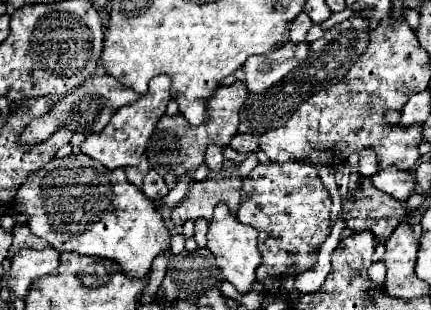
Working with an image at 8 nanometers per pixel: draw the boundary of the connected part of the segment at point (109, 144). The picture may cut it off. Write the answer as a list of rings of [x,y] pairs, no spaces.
[[[158,75],[156,79],[150,81],[148,93],[142,95],[136,103],[118,109],[116,115],[112,115],[112,121],[100,131],[100,133],[92,133],[86,137],[86,141],[82,143],[80,151],[86,153],[88,157],[100,161],[102,165],[106,165],[108,169],[118,169],[118,167],[128,167],[128,165],[138,165],[140,157],[146,149],[146,143],[156,127],[156,121],[164,115],[166,105],[170,101],[170,87],[172,87],[172,79],[166,75]]]

